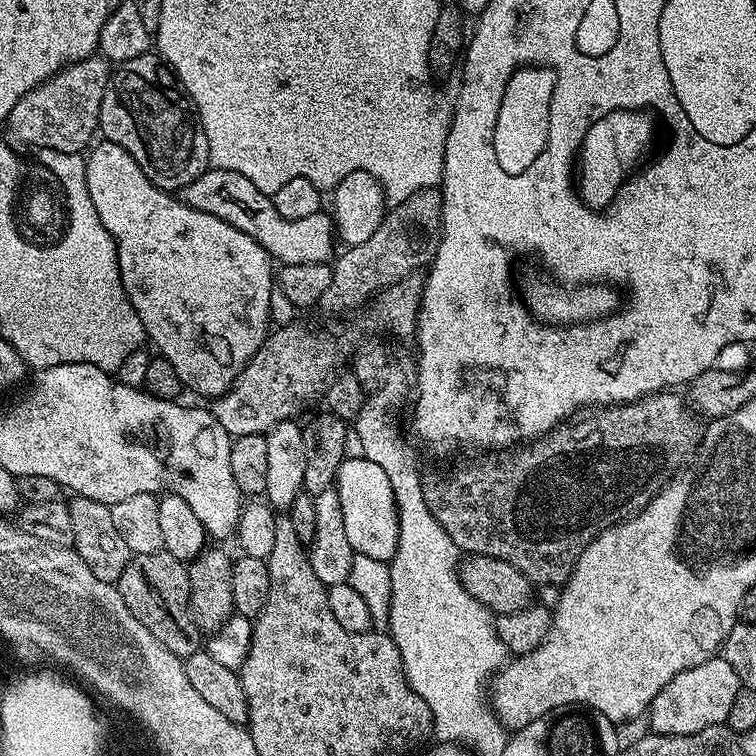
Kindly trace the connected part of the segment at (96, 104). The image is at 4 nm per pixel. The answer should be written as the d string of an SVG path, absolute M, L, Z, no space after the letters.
M99 54L55 72L49 80L34 86L34 90L14 102L14 110L2 121L3 139L17 150L36 148L46 152L83 153L93 143L92 135L97 135L109 75L109 61Z

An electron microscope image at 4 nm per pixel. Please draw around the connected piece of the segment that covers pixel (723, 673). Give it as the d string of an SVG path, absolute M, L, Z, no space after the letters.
M717 654L711 660L702 662L690 670L682 670L682 674L670 678L670 682L666 682L662 690L658 690L646 713L646 721L648 720L649 726L652 727L649 729L657 736L685 736L698 734L698 730L706 730L715 724L723 724L728 719L730 706L734 706L734 698L738 698L741 687L738 674L734 674L730 662L726 662L723 655Z

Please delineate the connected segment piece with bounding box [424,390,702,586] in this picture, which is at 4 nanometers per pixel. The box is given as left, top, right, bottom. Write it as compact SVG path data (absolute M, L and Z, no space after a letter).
M661 390L630 404L614 404L589 411L576 418L581 420L561 422L539 440L517 447L508 454L513 456L497 464L464 464L461 468L450 469L445 476L425 479L426 506L461 553L510 562L514 570L522 570L536 586L563 586L568 583L588 543L599 532L614 528L621 520L641 512L681 471L684 455L701 443L702 424L696 421L697 413L676 394L672 390Z

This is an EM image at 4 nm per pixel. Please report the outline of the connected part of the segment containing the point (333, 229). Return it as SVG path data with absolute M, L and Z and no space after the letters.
M209 167L207 172L194 178L194 182L180 189L178 196L186 206L202 210L202 214L214 214L214 218L230 222L234 230L250 234L250 238L254 238L254 242L264 247L273 261L281 265L328 262L333 259L332 247L338 244L338 229L327 211L310 214L310 218L282 218L282 214L274 210L272 197L262 194L262 190L258 190L250 178L238 174L233 168Z

